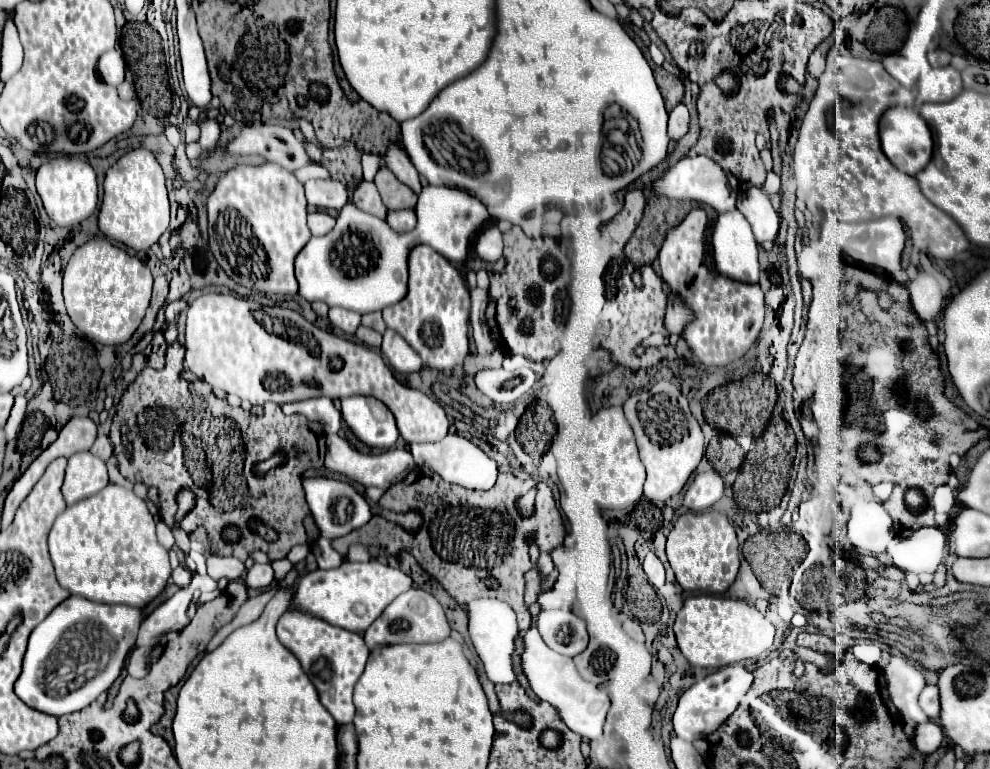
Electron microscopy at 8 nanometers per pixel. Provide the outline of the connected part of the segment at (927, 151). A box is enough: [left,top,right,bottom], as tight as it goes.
[879,106,933,176]

